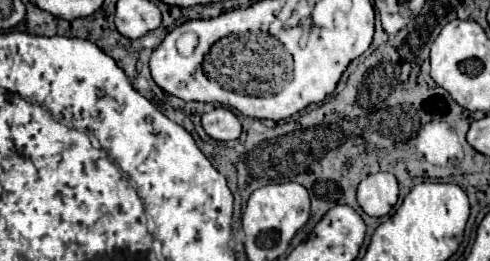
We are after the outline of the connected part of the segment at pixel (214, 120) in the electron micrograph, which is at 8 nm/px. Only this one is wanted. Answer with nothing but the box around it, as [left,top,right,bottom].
[202,108,242,142]

